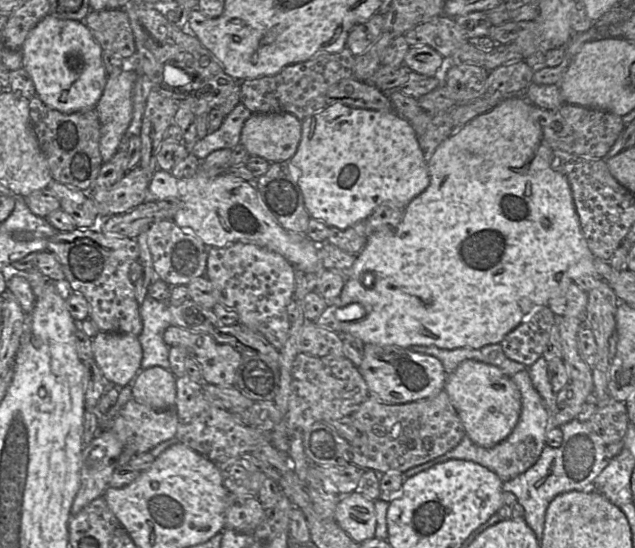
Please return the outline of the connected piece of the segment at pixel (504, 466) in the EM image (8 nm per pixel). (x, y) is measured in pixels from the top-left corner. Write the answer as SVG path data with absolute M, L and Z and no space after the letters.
M528 369L514 374L511 378L521 393L522 407L519 420L506 439L493 447L482 447L475 444L467 435L465 435L456 447L439 456L439 459L432 459L407 470L403 474L404 479L449 459L462 459L479 463L495 472L503 482L508 482L532 467L538 461L546 446L549 412L540 394L532 385Z

